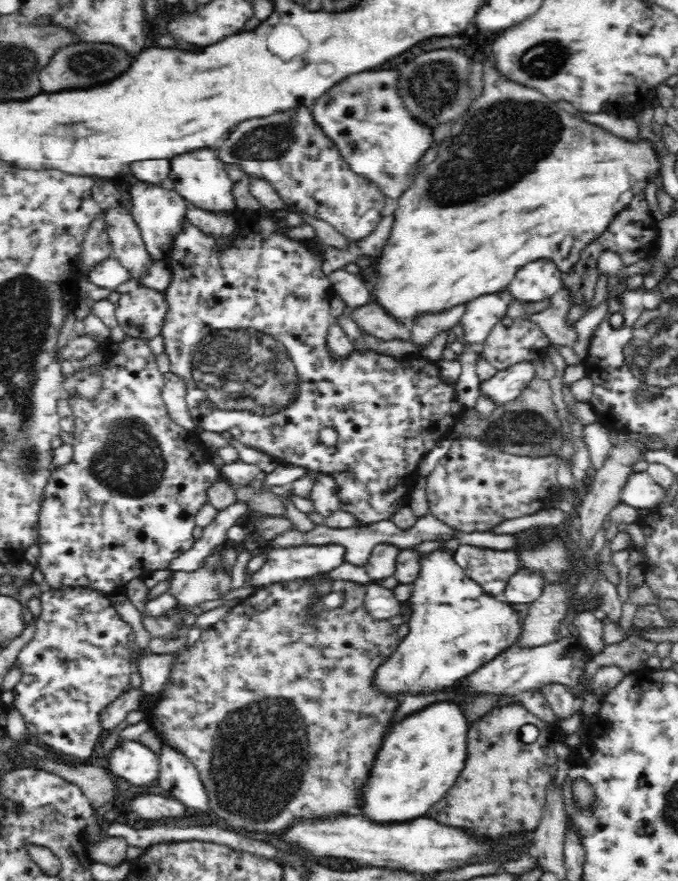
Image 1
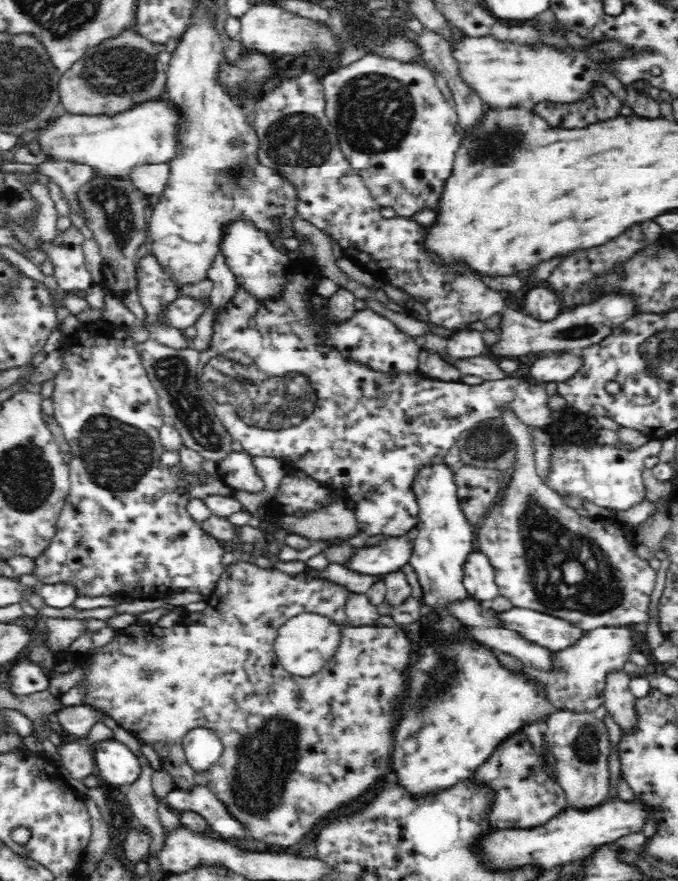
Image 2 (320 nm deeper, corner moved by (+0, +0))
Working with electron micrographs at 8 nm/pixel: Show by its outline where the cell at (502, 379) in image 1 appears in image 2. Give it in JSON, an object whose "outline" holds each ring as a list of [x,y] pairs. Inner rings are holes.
{"outline":[[[577,352],[545,354],[525,371],[525,379],[536,384],[563,381],[572,378],[582,365],[582,358]]]}

